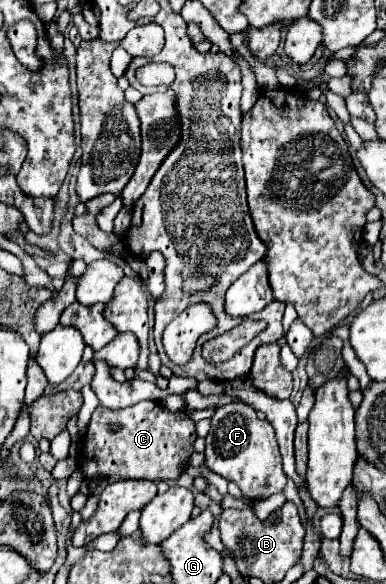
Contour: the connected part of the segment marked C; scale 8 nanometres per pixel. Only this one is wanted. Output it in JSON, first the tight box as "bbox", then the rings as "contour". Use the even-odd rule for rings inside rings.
{"bbox":[78,401,196,519],"contour":[[[140,401],[132,407],[116,411],[102,405],[96,407],[88,429],[82,435],[78,457],[78,467],[84,479],[94,483],[86,505],[80,509],[82,519],[90,519],[96,513],[100,491],[104,491],[104,487],[110,483],[134,477],[152,481],[176,481],[186,471],[186,463],[194,453],[196,437],[196,421],[186,415],[186,409],[168,411],[160,401]],[[110,423],[118,423],[118,429],[112,431]]]}

